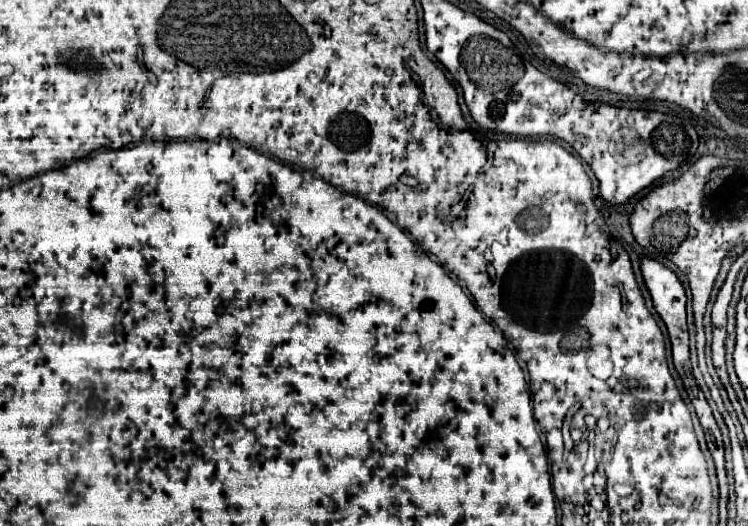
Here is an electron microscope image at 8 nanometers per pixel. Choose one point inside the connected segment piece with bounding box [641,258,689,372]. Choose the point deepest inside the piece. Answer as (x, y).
(667, 292)

